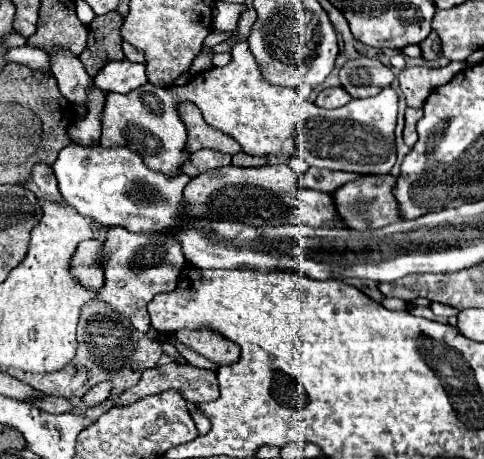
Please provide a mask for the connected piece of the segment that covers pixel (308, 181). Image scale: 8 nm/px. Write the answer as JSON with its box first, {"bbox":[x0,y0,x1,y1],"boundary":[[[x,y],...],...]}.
{"bbox":[300,166,358,192],"boundary":[[[310,166],[304,174],[300,174],[300,184],[304,184],[304,188],[316,188],[318,192],[334,192],[338,186],[342,186],[350,180],[356,180],[356,178],[358,178],[358,174],[334,172],[334,170]]]}

